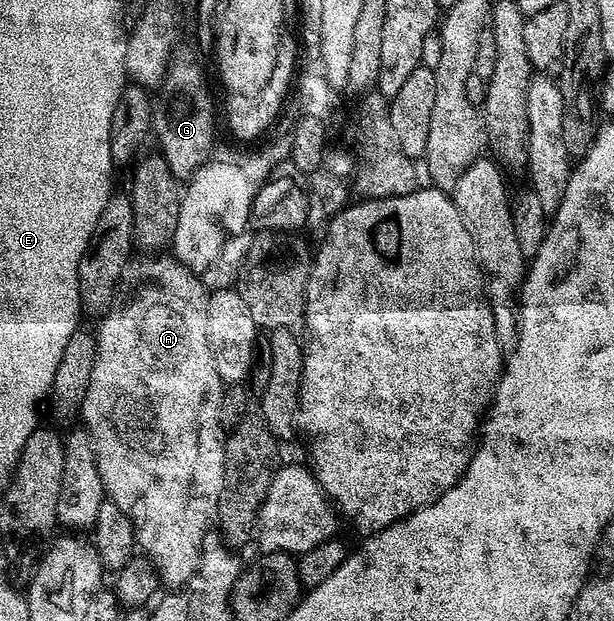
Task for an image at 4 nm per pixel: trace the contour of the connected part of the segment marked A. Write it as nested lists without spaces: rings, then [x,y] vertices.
[[[142,255],[142,258],[131,260],[126,270],[122,273],[120,288],[116,294],[116,300],[105,312],[101,318],[102,326],[96,329],[98,338],[98,354],[94,360],[92,367],[92,379],[88,383],[88,391],[86,398],[80,410],[80,417],[85,428],[90,431],[90,439],[94,443],[94,454],[98,460],[98,470],[100,471],[100,479],[106,488],[106,495],[120,507],[124,515],[133,523],[136,523],[136,541],[143,549],[145,556],[151,565],[157,570],[159,578],[163,582],[166,581],[170,587],[181,587],[192,574],[198,572],[198,560],[202,555],[192,555],[186,551],[186,529],[196,529],[190,527],[190,513],[194,509],[192,503],[184,503],[184,499],[192,499],[192,497],[184,497],[182,489],[184,485],[180,481],[184,479],[192,479],[194,477],[194,467],[196,467],[196,451],[200,451],[200,441],[202,441],[202,429],[200,429],[200,421],[208,421],[208,409],[222,409],[222,395],[224,392],[224,383],[220,379],[220,371],[216,371],[216,359],[212,351],[212,343],[208,335],[208,307],[210,306],[210,298],[208,290],[202,284],[201,276],[194,272],[184,263],[177,260],[173,255]]]

